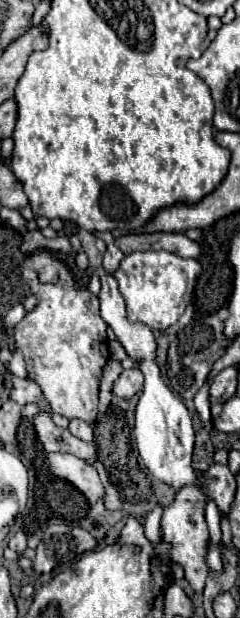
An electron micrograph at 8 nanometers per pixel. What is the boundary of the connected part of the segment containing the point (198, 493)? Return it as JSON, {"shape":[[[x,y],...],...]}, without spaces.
{"shape":[[[199,480],[199,488],[187,486],[187,488],[183,488],[181,492],[175,494],[173,504],[167,506],[165,512],[163,512],[161,528],[163,528],[163,540],[173,546],[171,560],[185,568],[187,582],[191,584],[191,588],[197,594],[201,594],[203,586],[205,586],[205,580],[209,576],[209,568],[205,564],[209,532],[207,532],[207,522],[205,522],[205,494],[201,490],[201,480]]]}

